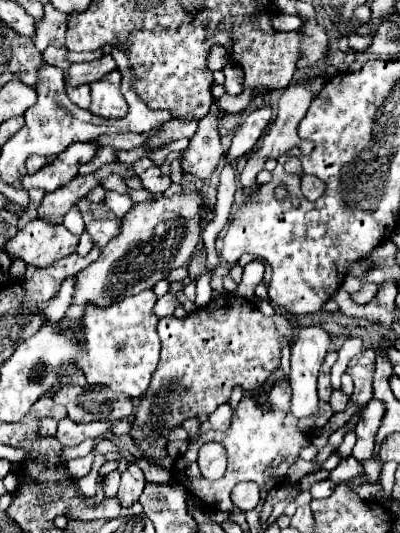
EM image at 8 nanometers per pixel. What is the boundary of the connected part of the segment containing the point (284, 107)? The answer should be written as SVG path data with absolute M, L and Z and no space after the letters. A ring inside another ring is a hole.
M291 84L291 86L285 88L285 92L283 92L281 98L279 98L277 118L273 120L273 124L269 126L269 130L263 134L263 138L261 138L261 142L259 142L259 148L249 154L249 160L247 160L245 168L243 168L243 172L239 174L239 184L241 184L243 188L251 188L251 186L255 184L255 176L259 174L259 170L263 170L263 164L265 164L269 158L277 158L277 156L281 156L283 152L287 152L287 150L299 146L297 126L299 126L301 118L305 116L305 112L307 112L311 100L313 100L313 94L309 92L307 84Z

